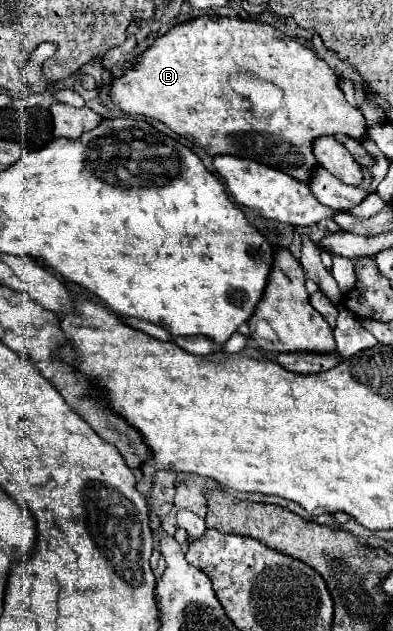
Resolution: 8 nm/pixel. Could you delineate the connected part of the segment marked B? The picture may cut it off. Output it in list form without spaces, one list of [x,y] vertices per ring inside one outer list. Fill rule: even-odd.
[[[200,16],[196,20],[190,20],[190,22],[184,22],[184,24],[178,24],[174,26],[168,34],[164,34],[162,38],[158,38],[154,42],[154,46],[150,46],[144,54],[142,54],[142,60],[132,68],[132,70],[126,70],[124,76],[116,78],[112,82],[112,100],[116,106],[120,106],[126,114],[132,114],[132,116],[150,116],[150,118],[156,118],[160,122],[164,122],[170,130],[174,130],[176,134],[184,136],[186,140],[190,140],[192,144],[200,144],[208,154],[212,156],[218,156],[218,154],[232,154],[232,156],[240,156],[240,158],[250,158],[250,160],[256,160],[260,164],[266,164],[266,166],[274,166],[282,172],[286,172],[288,176],[296,178],[298,182],[302,184],[308,184],[310,182],[310,176],[312,176],[312,170],[318,166],[314,154],[312,154],[312,144],[316,138],[320,136],[334,136],[334,134],[346,134],[354,140],[362,140],[364,138],[364,116],[358,108],[350,106],[344,98],[344,92],[340,90],[338,86],[338,76],[330,70],[330,66],[320,60],[312,50],[308,50],[306,46],[302,46],[300,42],[284,36],[280,30],[268,26],[268,24],[260,24],[260,22],[254,22],[254,20],[238,20],[238,18],[210,18],[210,16]]]

